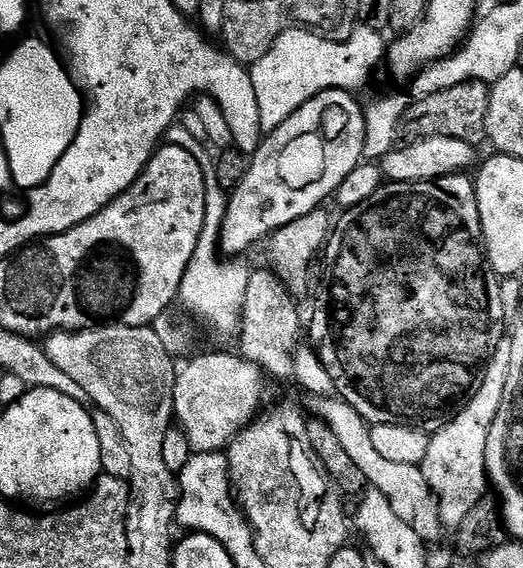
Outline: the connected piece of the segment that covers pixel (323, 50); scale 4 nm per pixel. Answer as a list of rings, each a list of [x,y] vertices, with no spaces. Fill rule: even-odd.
[[[358,24],[346,41],[328,41],[305,29],[292,29],[279,39],[249,69],[251,83],[255,83],[255,100],[259,103],[259,123],[262,134],[269,134],[286,121],[303,103],[328,89],[358,91],[369,81],[377,64],[387,57],[387,41],[378,30]]]

